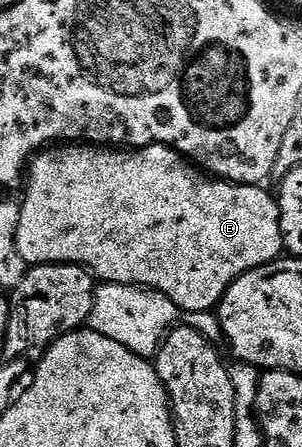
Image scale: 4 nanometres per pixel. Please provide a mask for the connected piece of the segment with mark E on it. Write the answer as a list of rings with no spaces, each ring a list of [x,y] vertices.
[[[61,144],[56,148],[46,148],[32,161],[25,202],[20,203],[21,219],[17,228],[17,251],[26,267],[34,266],[84,266],[94,279],[102,283],[114,282],[124,286],[140,286],[158,290],[166,294],[183,312],[201,314],[204,310],[220,307],[221,299],[229,291],[237,278],[242,278],[248,270],[257,270],[276,262],[282,257],[281,208],[276,197],[264,189],[264,185],[243,186],[206,176],[196,165],[190,164],[169,146],[142,146],[133,148],[102,148],[88,144]]]

